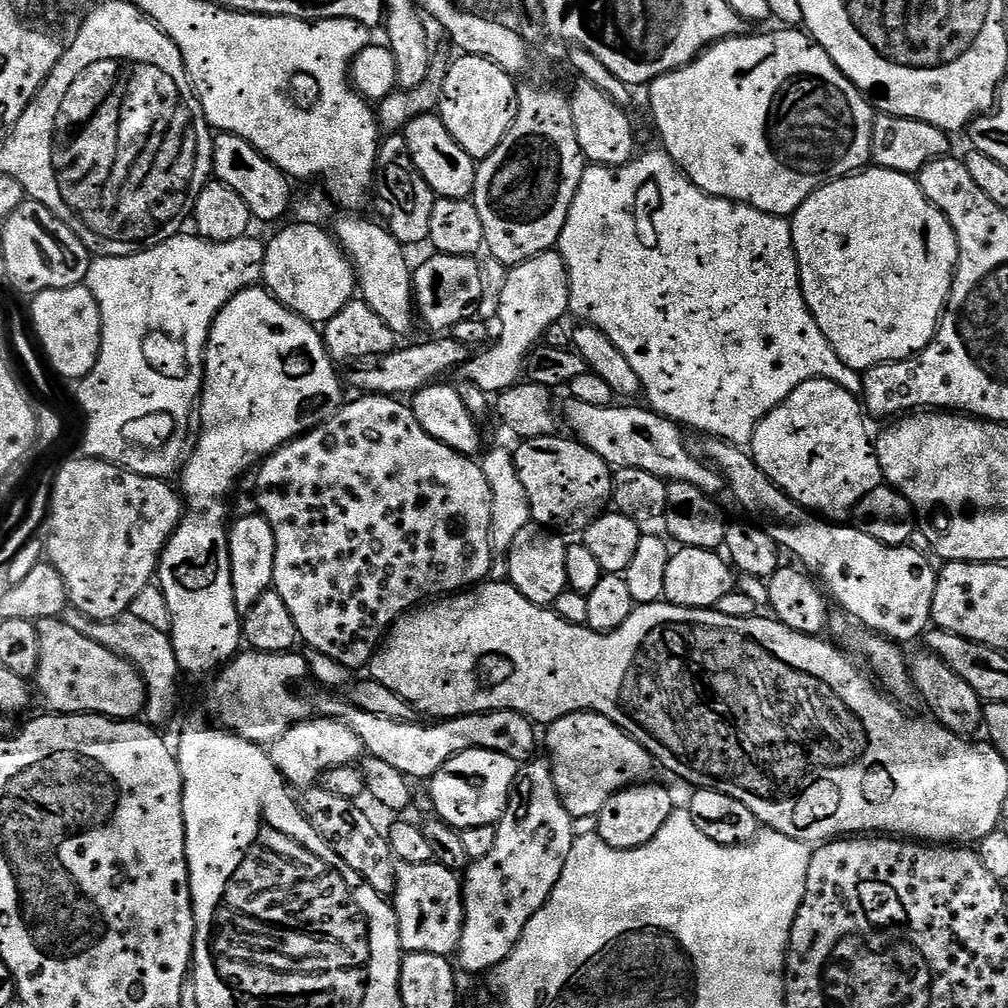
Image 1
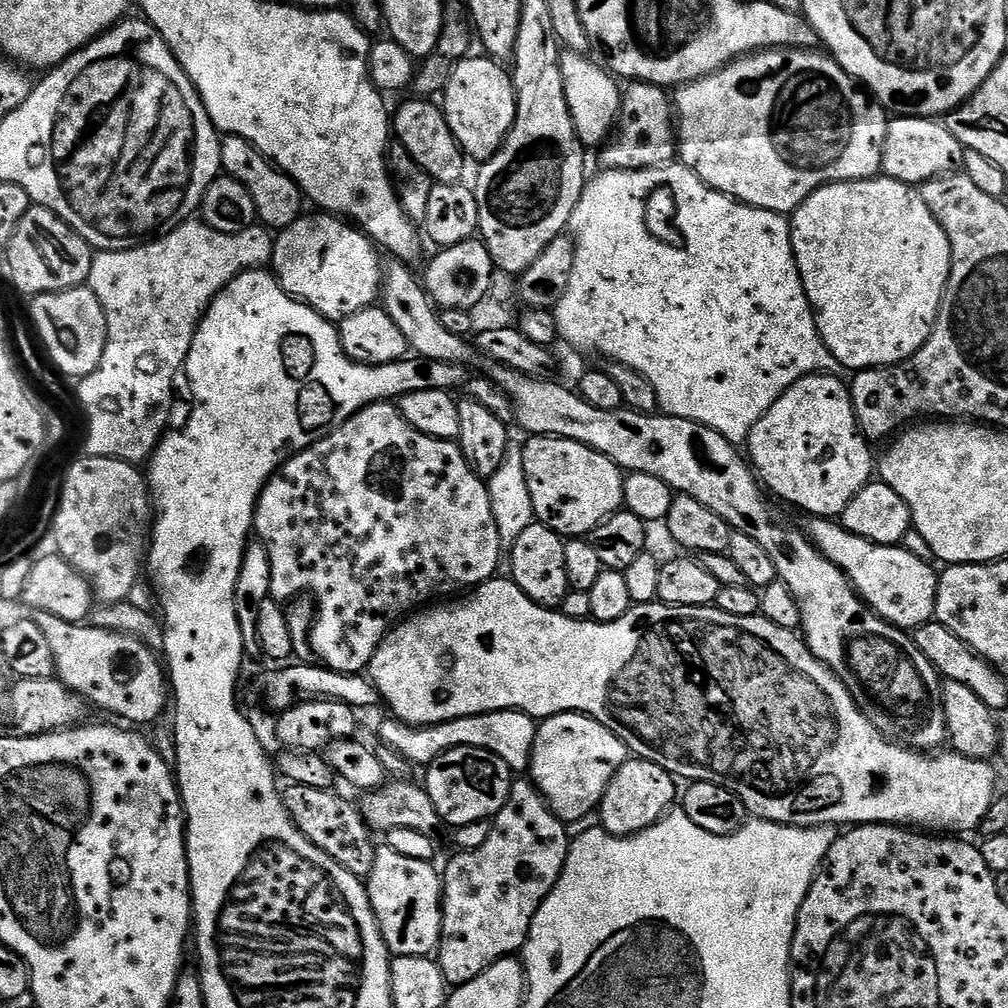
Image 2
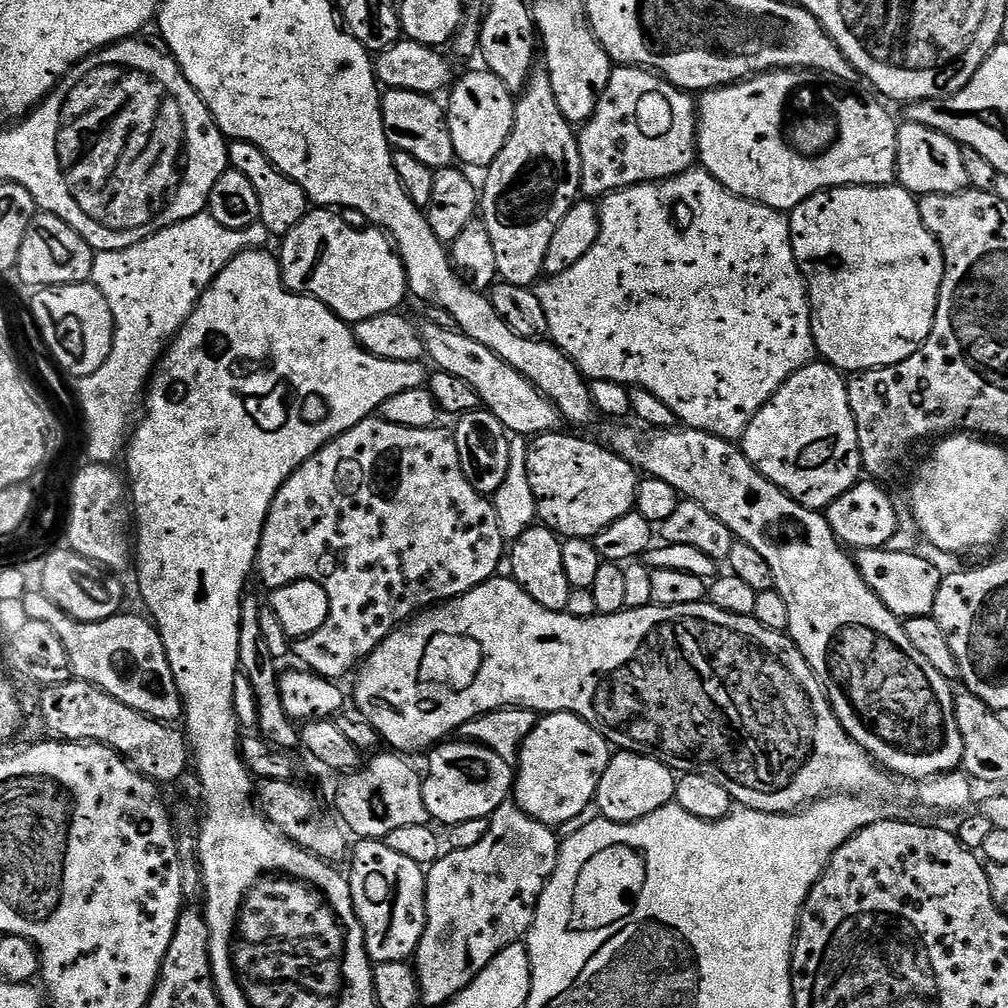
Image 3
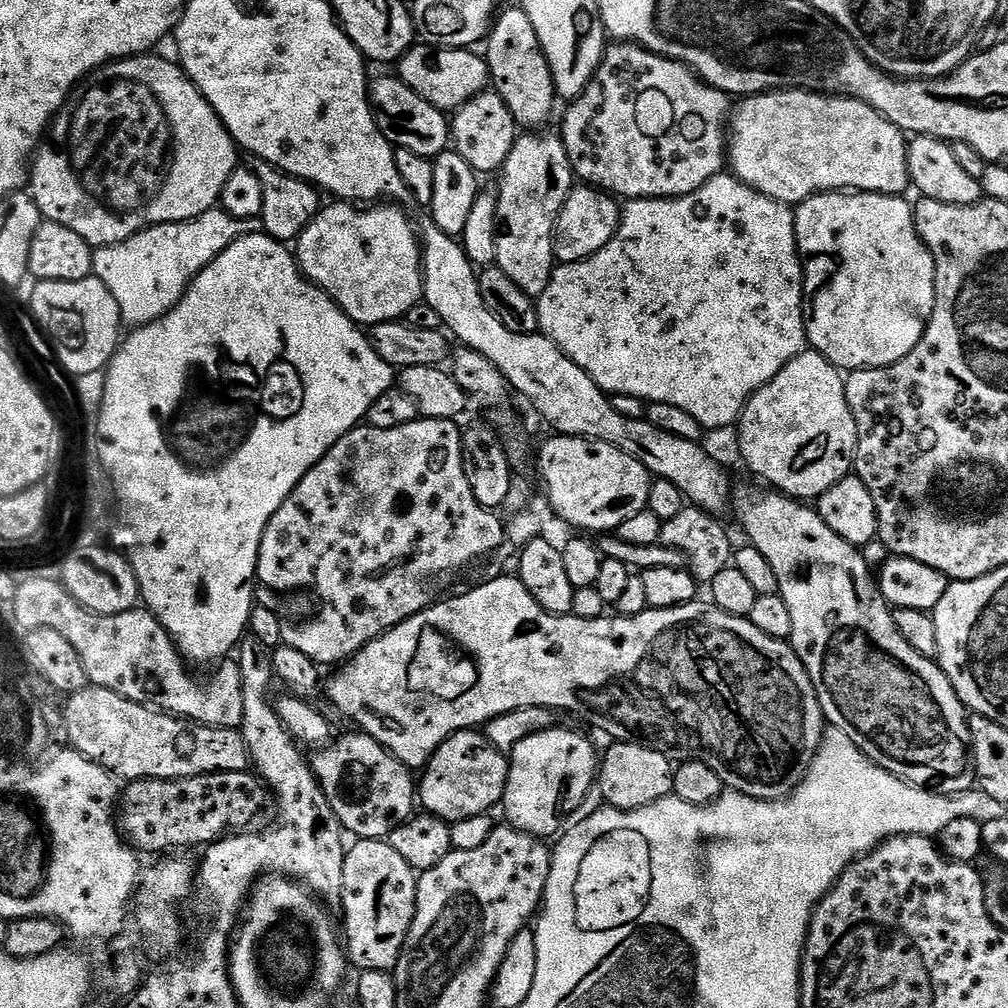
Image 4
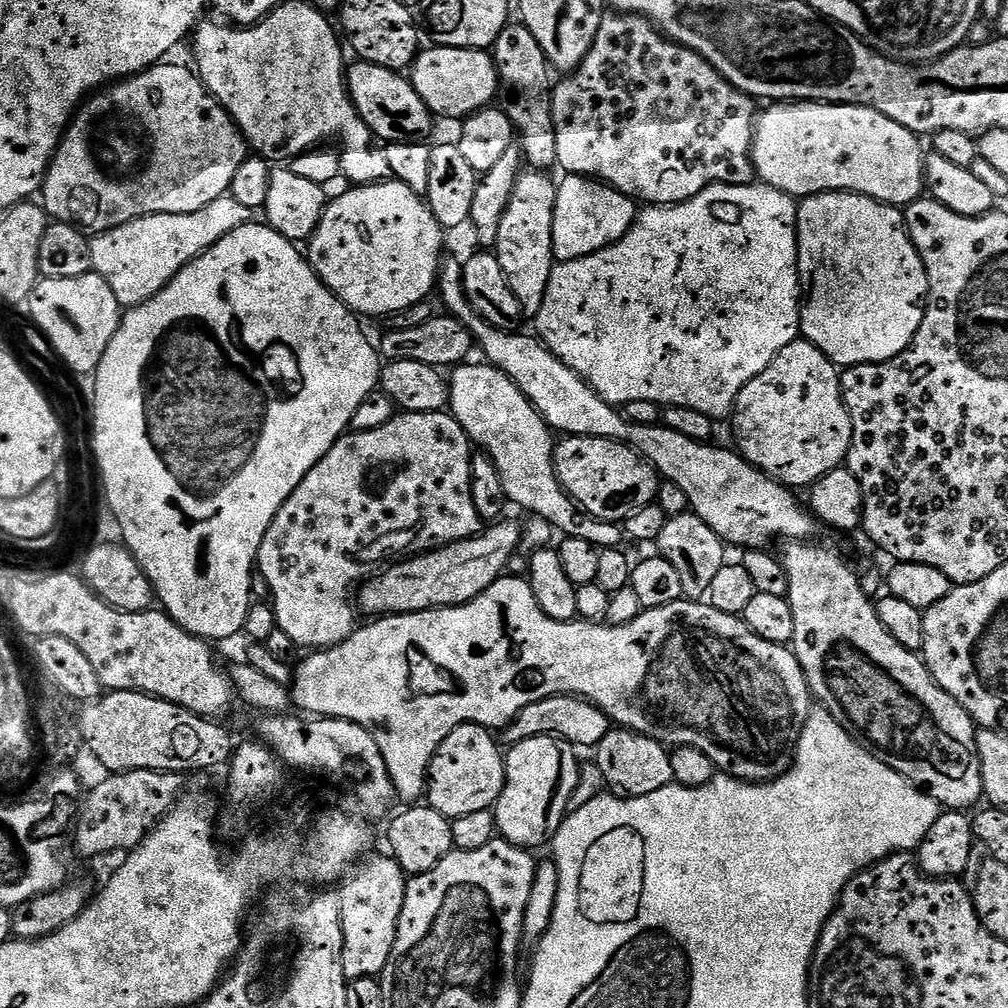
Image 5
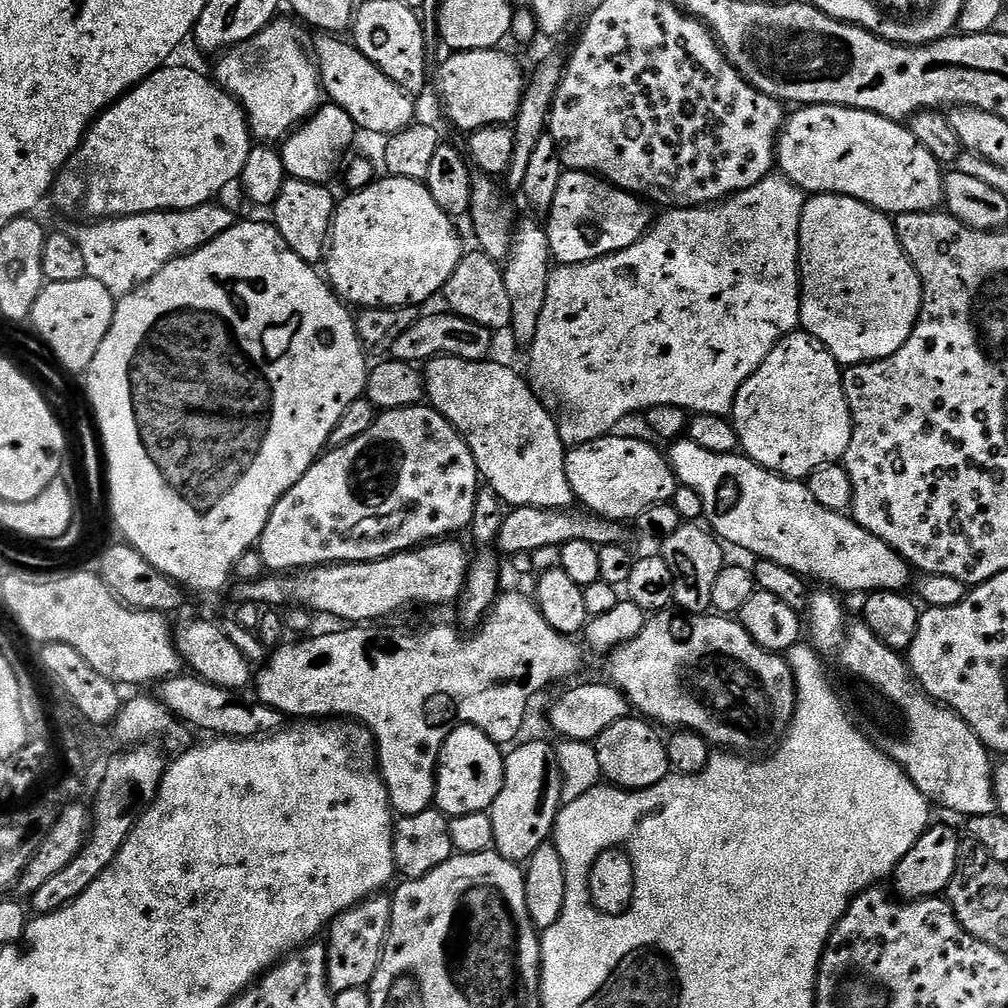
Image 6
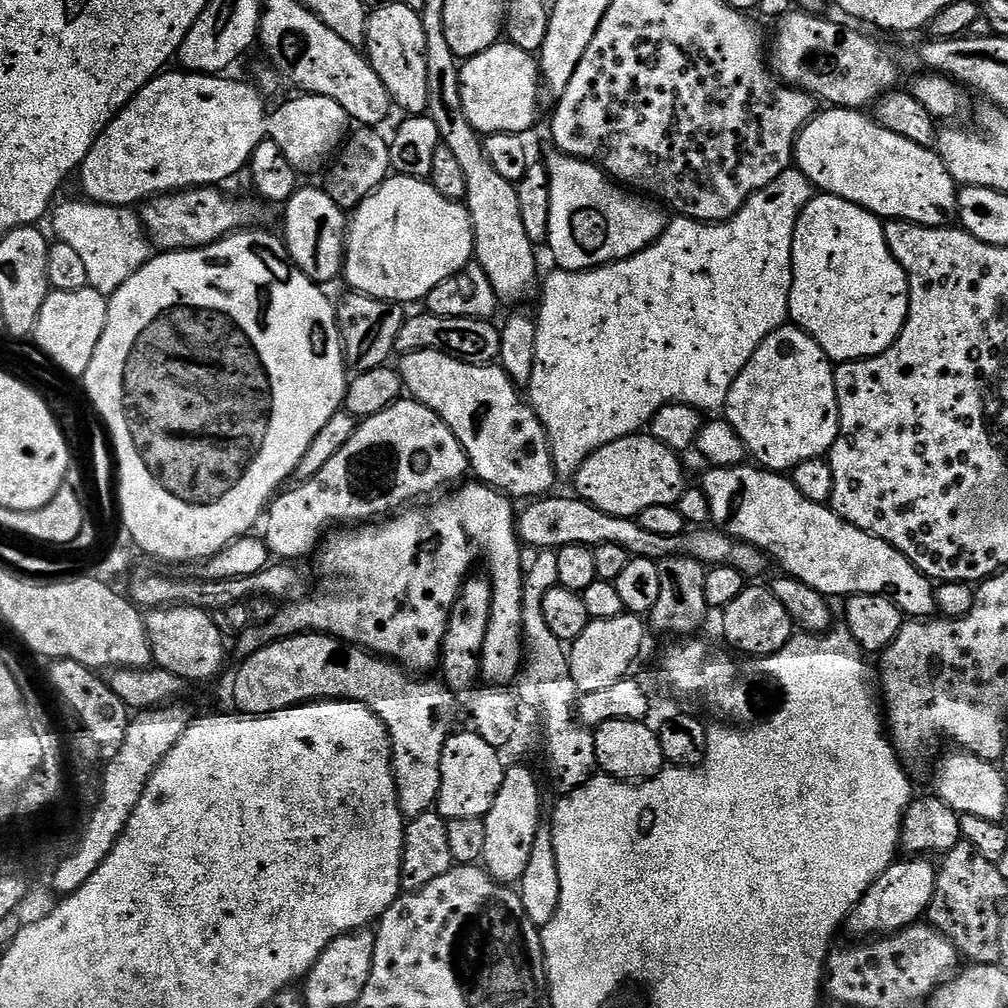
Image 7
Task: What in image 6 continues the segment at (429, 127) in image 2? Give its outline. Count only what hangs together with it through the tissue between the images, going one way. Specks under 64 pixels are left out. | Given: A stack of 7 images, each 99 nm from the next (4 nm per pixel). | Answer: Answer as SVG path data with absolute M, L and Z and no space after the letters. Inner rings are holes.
M332 34L317 35L314 59L320 69L323 91L331 103L338 105L350 114L357 129L373 132L376 136L387 138L406 130L417 119L416 104L409 93L404 92L370 58L356 49L355 43ZM348 43L348 44L347 44ZM329 96L329 97L328 97Z

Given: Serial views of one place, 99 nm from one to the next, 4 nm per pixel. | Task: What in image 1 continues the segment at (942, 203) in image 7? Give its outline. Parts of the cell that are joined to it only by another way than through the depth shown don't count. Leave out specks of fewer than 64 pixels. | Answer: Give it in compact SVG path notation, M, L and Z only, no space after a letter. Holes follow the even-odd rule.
M780 30L784 32L768 32L765 36L748 36L749 34L741 34L731 36L729 40L719 40L718 43L712 44L709 48L704 49L691 64L687 64L685 68L679 68L673 72L667 72L665 76L659 76L647 85L648 100L652 103L652 120L656 123L656 132L660 135L663 151L668 153L669 158L677 164L684 172L688 179L693 180L695 184L702 189L703 192L708 192L712 196L721 196L724 200L734 200L737 204L748 204L752 208L757 208L763 212L768 212L771 216L791 217L793 212L797 212L802 206L802 202L806 202L806 198L810 198L812 192L817 192L824 184L829 184L832 180L840 180L843 176L851 176L863 169L872 158L872 122L874 119L874 108L864 93L856 89L852 83L842 74L842 70L836 67L835 62L830 58L830 54L826 54L826 50L817 40L812 39L804 30Z

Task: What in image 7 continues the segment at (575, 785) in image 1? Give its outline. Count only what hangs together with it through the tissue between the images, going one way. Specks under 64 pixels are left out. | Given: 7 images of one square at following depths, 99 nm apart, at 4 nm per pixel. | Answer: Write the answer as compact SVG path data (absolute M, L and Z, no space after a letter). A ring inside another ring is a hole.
M521 762L504 769L502 786L494 806L482 817L486 826L486 850L483 867L495 880L509 886L515 885L526 874L526 862L530 862L530 846L534 846L534 834L542 823L540 817L540 780Z

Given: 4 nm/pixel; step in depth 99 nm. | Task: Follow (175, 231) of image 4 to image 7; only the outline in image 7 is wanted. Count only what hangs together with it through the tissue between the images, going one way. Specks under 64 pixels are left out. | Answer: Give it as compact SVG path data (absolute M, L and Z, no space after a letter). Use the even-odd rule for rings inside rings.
M87 198L80 200L64 200L51 209L51 235L56 240L66 242L81 256L86 266L88 287L105 294L111 294L152 259L154 245L140 221L139 215L131 207L119 204L96 204Z

